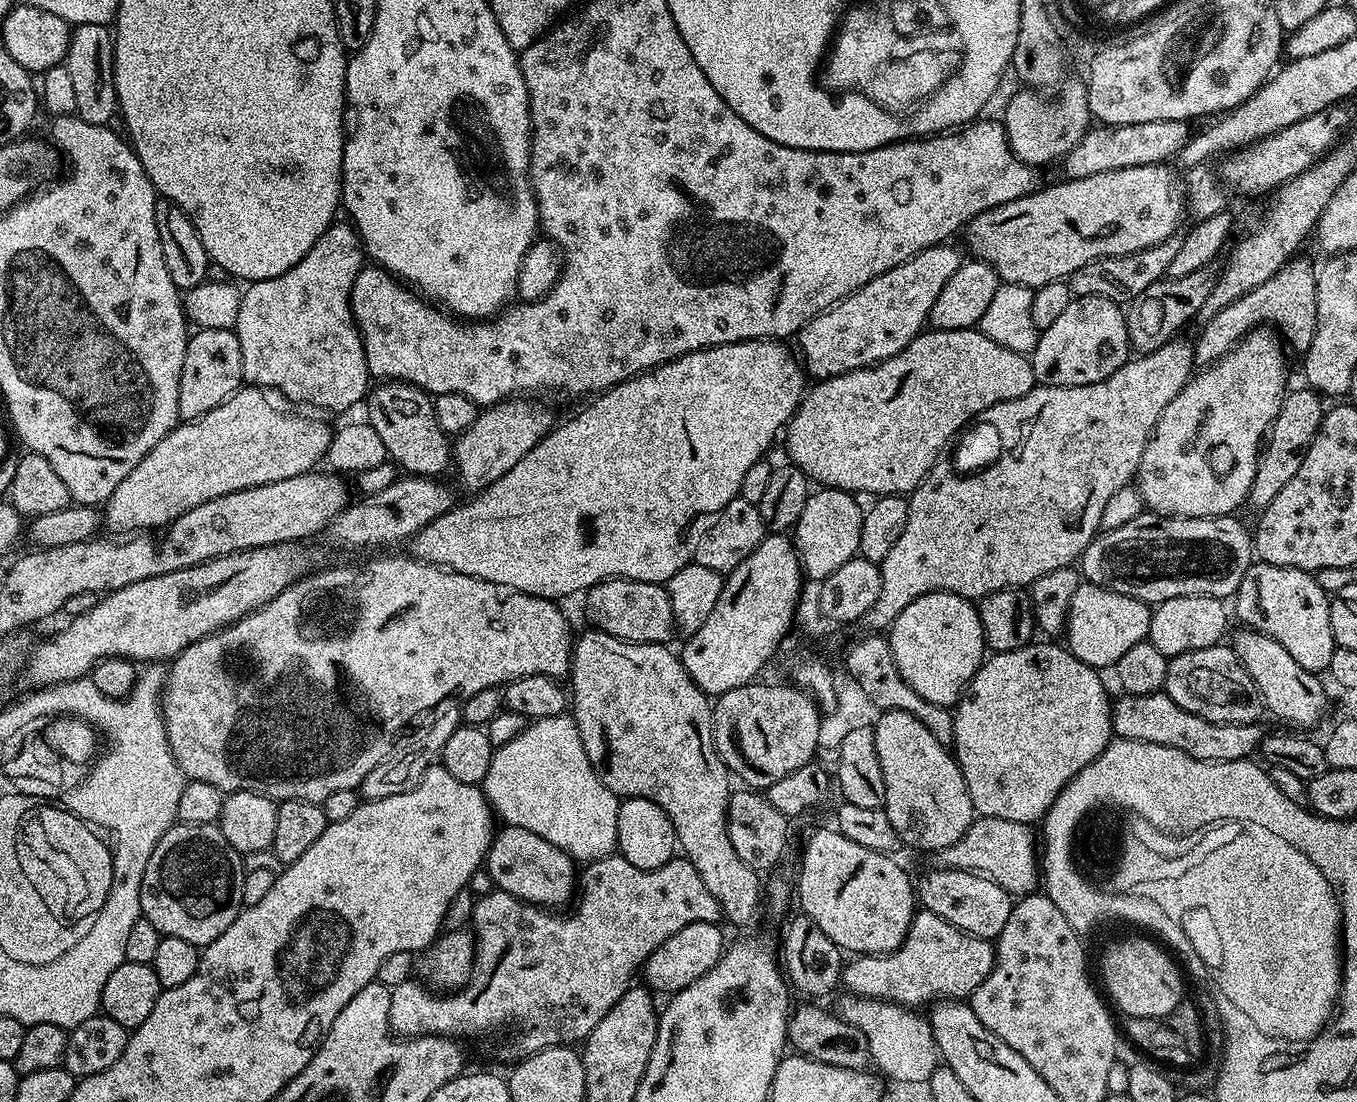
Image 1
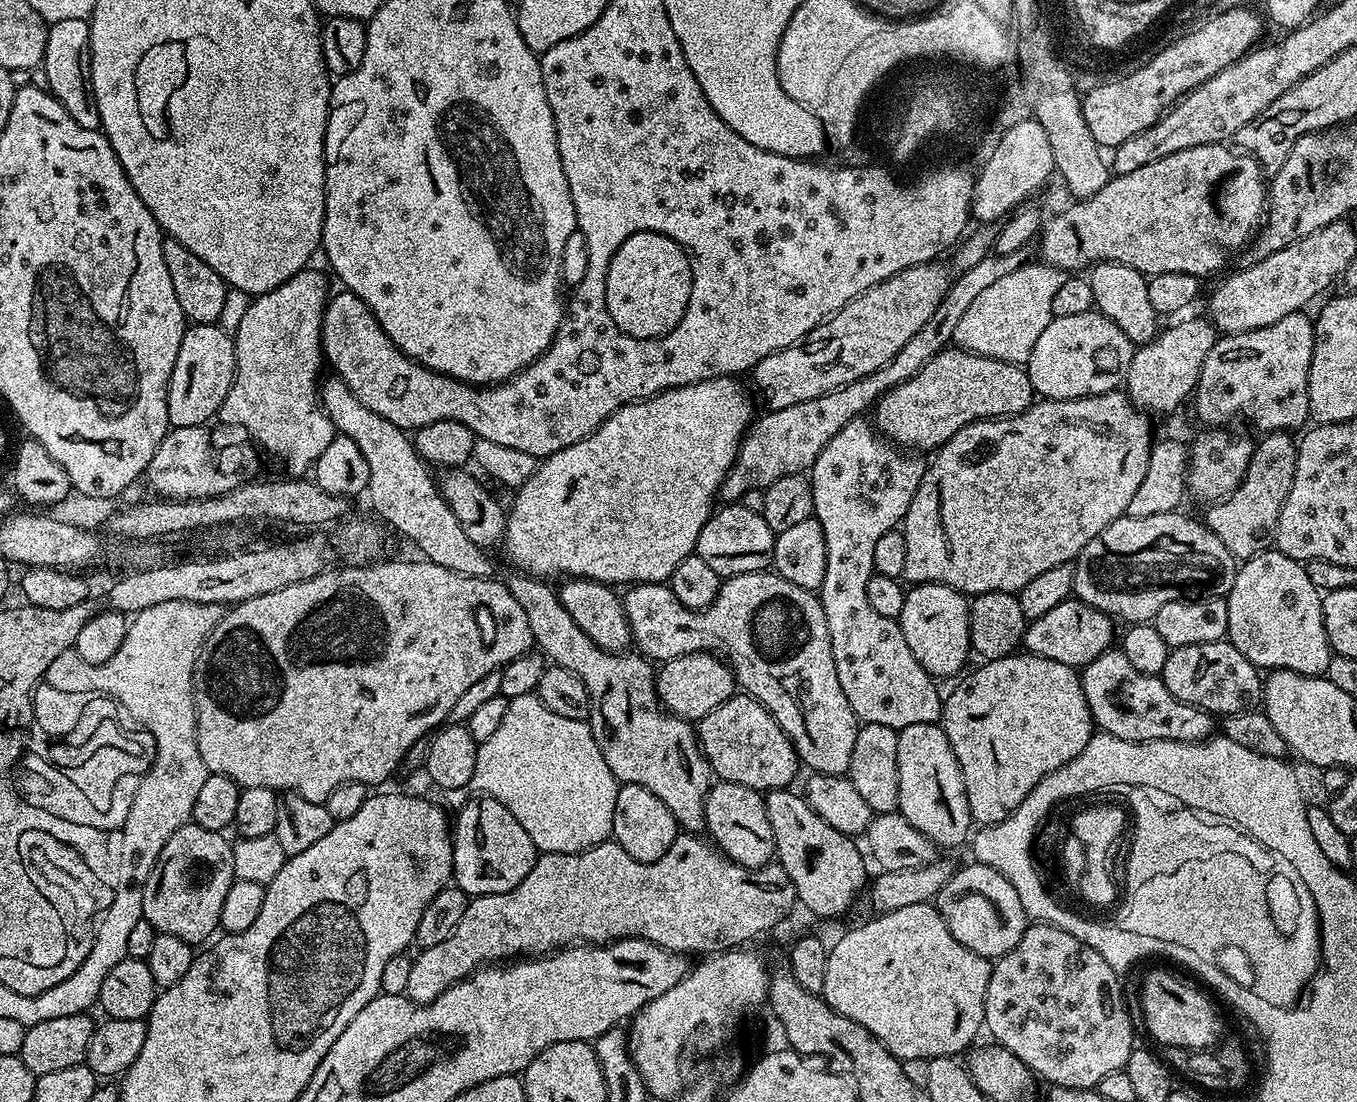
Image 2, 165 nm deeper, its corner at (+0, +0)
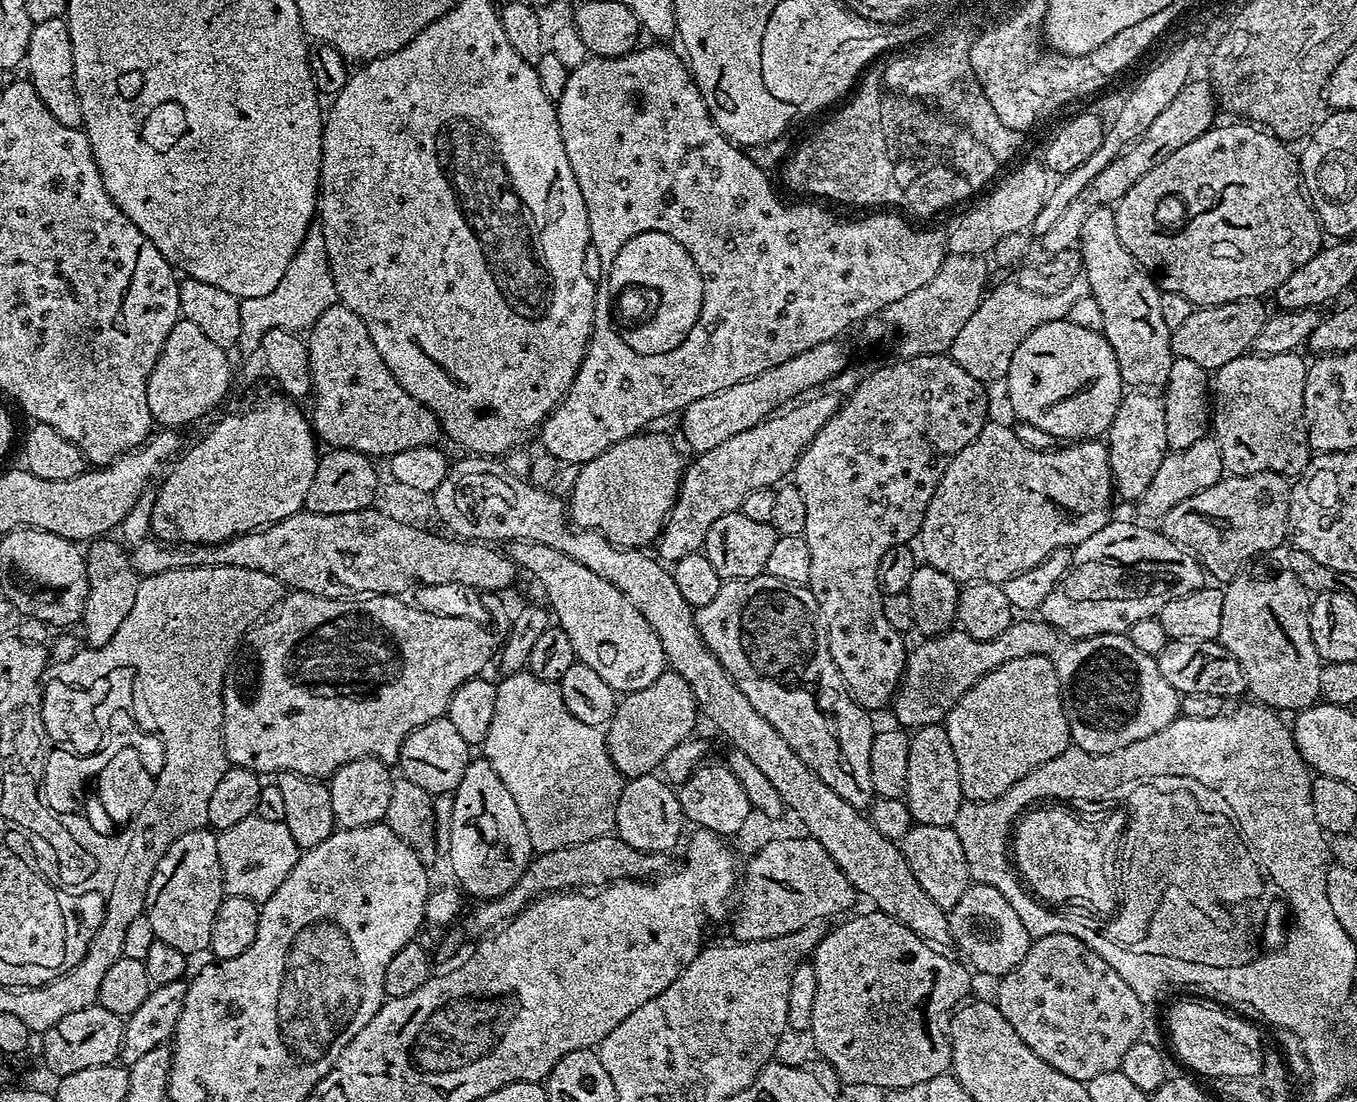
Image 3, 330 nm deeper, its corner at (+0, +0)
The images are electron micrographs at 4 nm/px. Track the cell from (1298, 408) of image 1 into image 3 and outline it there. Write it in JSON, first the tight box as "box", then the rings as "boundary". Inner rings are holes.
{"box":[1158,472,1290,582],"boundary":[[[1255,472],[1245,476],[1225,475],[1214,486],[1206,486],[1206,490],[1198,490],[1198,494],[1190,494],[1178,506],[1170,506],[1166,514],[1159,517],[1158,528],[1166,538],[1187,548],[1201,564],[1205,573],[1216,580],[1231,582],[1237,579],[1240,567],[1251,556],[1260,556],[1263,552],[1272,552],[1280,543],[1285,543],[1288,534],[1288,511],[1290,510],[1289,477],[1277,472]]]}

